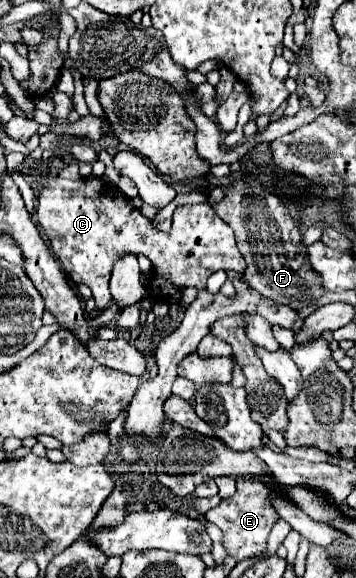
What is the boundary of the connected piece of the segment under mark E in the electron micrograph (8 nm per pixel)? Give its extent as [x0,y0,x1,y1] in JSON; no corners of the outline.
[205,478,279,562]

